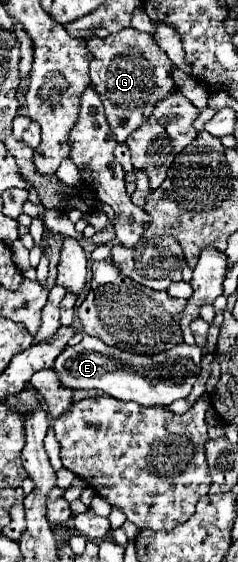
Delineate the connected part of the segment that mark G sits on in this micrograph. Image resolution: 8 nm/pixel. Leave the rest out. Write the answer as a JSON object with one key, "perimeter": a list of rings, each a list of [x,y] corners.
{"perimeter":[[[125,27],[119,33],[111,33],[105,39],[91,37],[87,39],[87,49],[93,55],[91,61],[91,83],[93,89],[99,93],[107,123],[117,139],[123,143],[131,131],[139,129],[151,113],[157,101],[169,97],[175,91],[173,83],[173,61],[167,57],[165,51],[157,45],[151,33],[141,33],[133,27]]]}

